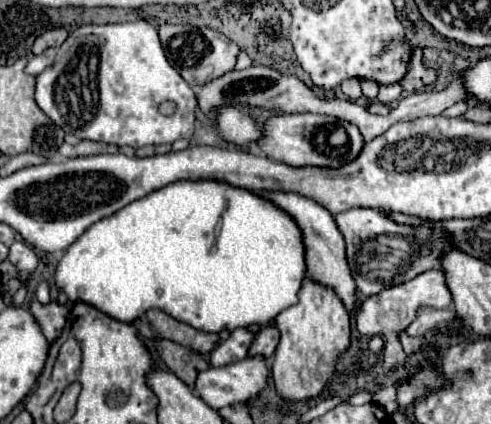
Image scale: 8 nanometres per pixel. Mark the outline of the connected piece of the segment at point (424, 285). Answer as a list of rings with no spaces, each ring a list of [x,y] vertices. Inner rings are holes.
[[[425,271],[421,275],[417,275],[415,279],[401,283],[397,287],[385,289],[379,295],[369,297],[367,301],[363,301],[359,305],[359,309],[355,311],[357,315],[357,329],[363,335],[381,335],[383,339],[387,339],[385,343],[385,363],[383,363],[383,373],[391,373],[393,369],[397,369],[403,361],[405,361],[405,353],[401,343],[397,341],[397,333],[405,331],[415,319],[417,319],[417,311],[421,307],[431,307],[431,309],[447,309],[451,305],[451,291],[447,291],[447,277],[443,275],[443,271]]]

